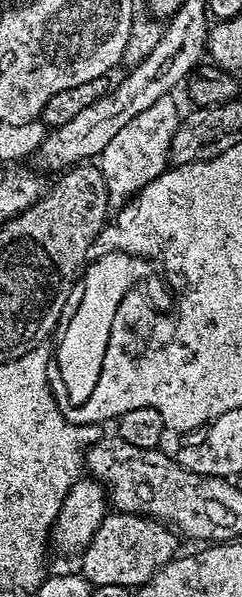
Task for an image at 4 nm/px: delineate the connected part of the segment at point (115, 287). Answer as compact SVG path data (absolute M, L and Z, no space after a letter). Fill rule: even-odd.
M121 251L104 252L100 254L99 258L95 258L84 268L83 281L79 289L79 303L70 317L63 335L59 341L57 341L55 347L55 369L57 377L59 377L60 386L63 392L69 395L69 398L73 400L73 403L81 403L83 397L89 397L95 383L97 383L97 377L101 371L101 365L103 357L105 357L105 349L107 349L107 341L109 333L111 331L112 319L115 316L115 311L119 307L119 303L126 295L130 294L137 283L147 278L149 275L148 265L139 257L135 257L129 253L123 253Z

